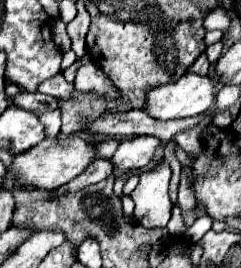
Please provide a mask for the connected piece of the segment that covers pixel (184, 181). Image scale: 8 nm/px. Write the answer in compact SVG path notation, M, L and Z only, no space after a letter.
M183 167L181 171L181 183L179 183L179 193L177 193L177 201L179 207L183 211L191 211L195 207L195 199L193 199L193 189L189 187L189 167Z

